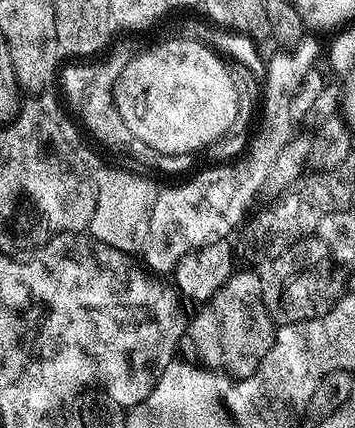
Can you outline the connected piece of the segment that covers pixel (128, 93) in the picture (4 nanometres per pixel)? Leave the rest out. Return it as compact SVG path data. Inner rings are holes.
M171 38L160 46L140 49L135 58L125 64L115 84L117 112L125 119L132 139L143 141L149 148L163 154L190 154L211 146L234 122L239 114L241 99L232 77L227 71L228 63L222 62L203 42L191 38Z

